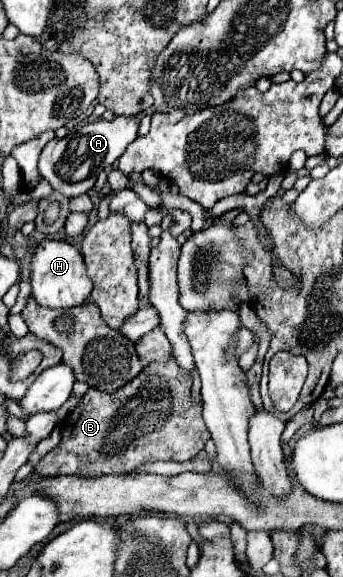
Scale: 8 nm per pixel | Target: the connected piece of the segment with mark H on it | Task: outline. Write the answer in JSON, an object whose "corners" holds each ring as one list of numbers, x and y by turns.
{"corners":[[43,239,33,253,31,261,31,287,33,287,33,299,41,307,75,307,83,305,87,297,91,295,93,281,87,275,83,255,79,249,67,241,61,239]]}

